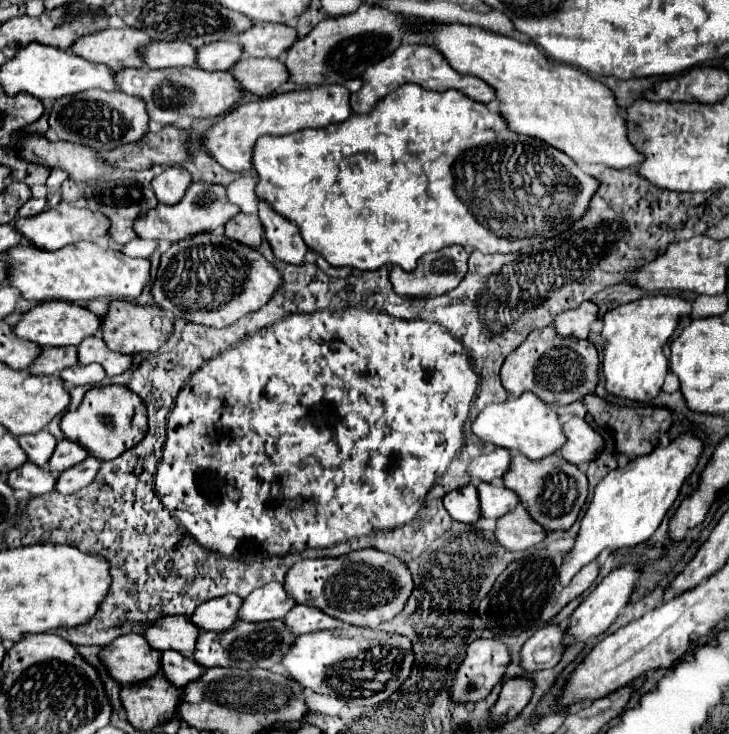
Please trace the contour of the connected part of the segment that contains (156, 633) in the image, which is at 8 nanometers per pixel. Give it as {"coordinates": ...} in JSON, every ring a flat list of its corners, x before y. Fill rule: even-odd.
{"coordinates":[[163,616,151,628,145,630,145,638,155,650,177,650,187,658,193,658,199,628,191,622,191,616]]}

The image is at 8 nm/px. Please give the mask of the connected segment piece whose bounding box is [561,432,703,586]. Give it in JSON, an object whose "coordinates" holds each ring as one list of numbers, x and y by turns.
{"coordinates":[[685,432,667,446,659,444,651,454,629,460,625,468,611,470,595,488,593,502,581,520,577,542,561,568,561,584,569,584,571,578,605,548,617,550,649,540,677,500,683,482,693,474,701,454,703,440,691,432]]}

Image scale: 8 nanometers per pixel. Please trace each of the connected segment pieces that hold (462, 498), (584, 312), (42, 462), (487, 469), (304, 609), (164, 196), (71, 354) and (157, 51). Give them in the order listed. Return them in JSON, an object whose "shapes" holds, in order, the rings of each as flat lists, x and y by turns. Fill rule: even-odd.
{"shapes":[[[473,484,463,486,459,490,453,490,443,500,445,510,451,514,453,520,473,524,481,518,481,508,477,500,477,488]],[[583,302,575,310,561,312,555,318,555,328,559,336,575,336,575,338,587,338,589,326,599,318,599,308,593,302]],[[41,430,37,434,21,436,19,444,33,464,39,464,41,468,45,468,49,462,49,456,53,456,53,448,57,446,57,440,49,430]],[[497,448,489,454,473,458,469,464,469,474,471,478,479,478,483,482,501,482,505,472,509,470,509,460,511,452,505,448]],[[297,604,285,618,283,622,287,622,291,626,291,630,295,630,295,634,305,634,305,632,315,632,315,630,331,630,331,628,341,628,343,622,339,622,337,618,329,618,329,614,321,612,319,608,313,606,303,606]],[[171,166,155,176,151,184,159,202,177,204,183,198,187,186,191,184,191,174,183,166]],[[65,346,65,348,45,348,41,356,31,364,29,372,33,374,59,374,63,368,75,366,77,360,77,348]],[[153,42,143,50,143,62,149,68,197,66,197,50,185,42]]]}

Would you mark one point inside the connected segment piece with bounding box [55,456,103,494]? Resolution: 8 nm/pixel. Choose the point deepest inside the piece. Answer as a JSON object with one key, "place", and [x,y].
{"place":[70,481]}

